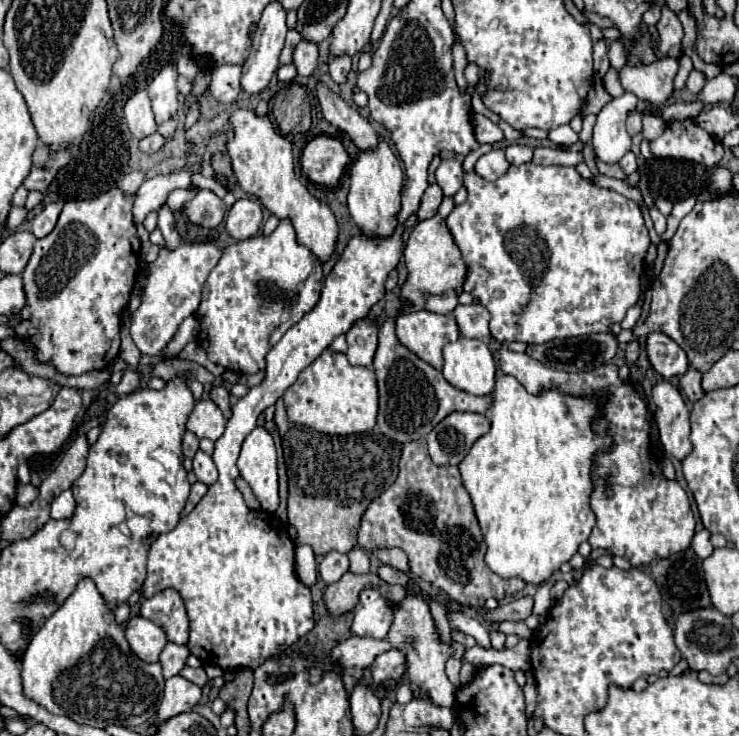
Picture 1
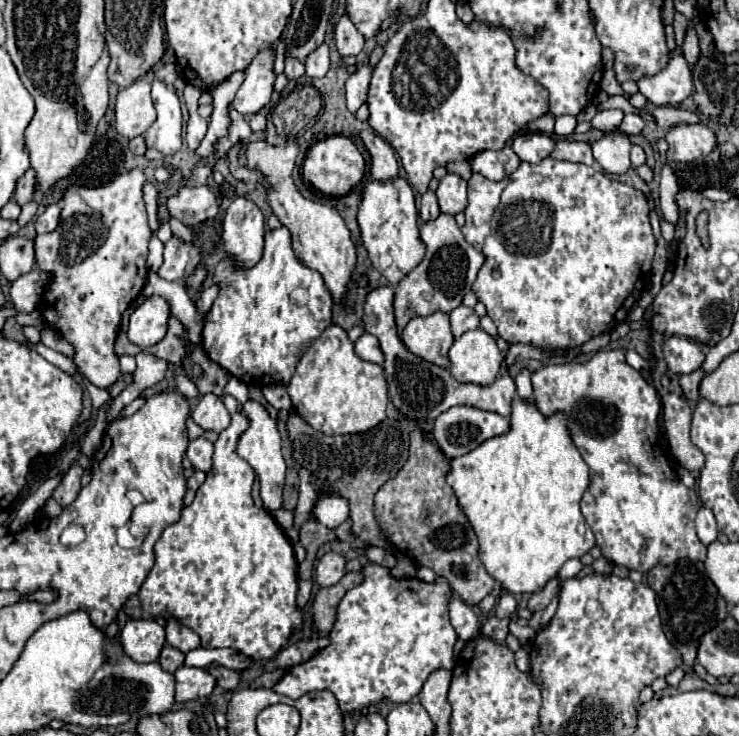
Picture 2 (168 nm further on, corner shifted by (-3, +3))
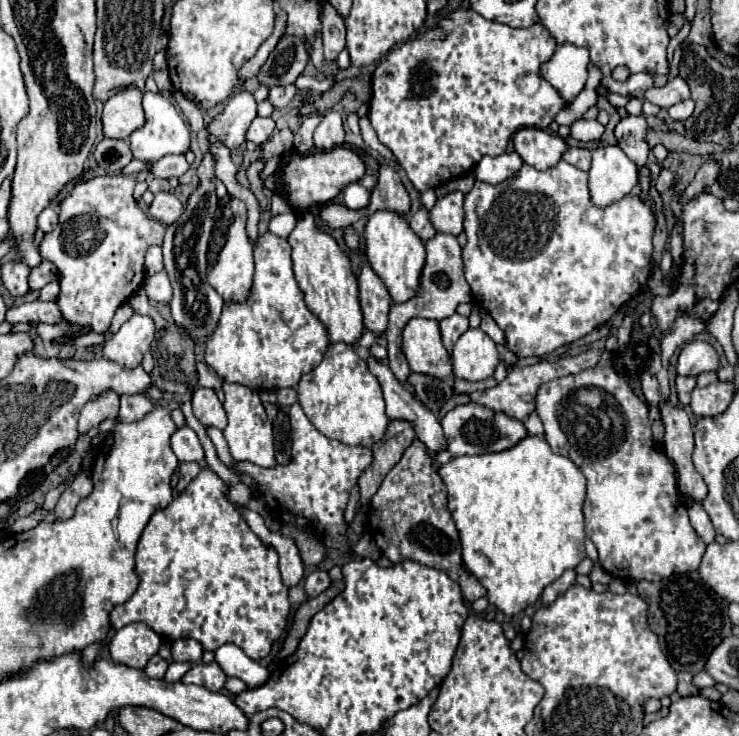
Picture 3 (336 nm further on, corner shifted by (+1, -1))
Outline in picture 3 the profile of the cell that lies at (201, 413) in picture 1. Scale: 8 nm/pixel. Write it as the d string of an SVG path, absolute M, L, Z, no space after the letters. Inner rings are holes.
M197 388L193 392L193 414L203 426L215 426L219 430L227 424L227 414L223 410L223 404L217 400L217 394L209 388Z

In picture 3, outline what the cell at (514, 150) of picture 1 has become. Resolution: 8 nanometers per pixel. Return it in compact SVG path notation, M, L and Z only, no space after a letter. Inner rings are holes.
M521 128L513 136L513 148L525 164L537 170L547 170L561 160L561 154L567 148L567 144L563 142L563 138L553 136L545 130Z

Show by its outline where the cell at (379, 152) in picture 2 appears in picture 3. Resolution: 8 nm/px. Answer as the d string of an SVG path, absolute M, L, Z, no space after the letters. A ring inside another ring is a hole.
M381 164L377 184L371 190L371 204L361 210L361 216L369 216L375 210L395 210L399 214L405 214L409 212L409 206L411 200L399 174L389 164Z

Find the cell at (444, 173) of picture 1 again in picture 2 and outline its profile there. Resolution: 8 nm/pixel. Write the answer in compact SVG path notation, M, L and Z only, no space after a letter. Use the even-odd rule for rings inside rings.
M447 174L437 188L439 208L443 214L457 216L467 206L467 182L455 174Z

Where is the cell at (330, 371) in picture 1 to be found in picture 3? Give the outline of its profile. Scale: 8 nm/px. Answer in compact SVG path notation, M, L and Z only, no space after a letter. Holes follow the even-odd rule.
M345 342L329 344L321 364L301 378L297 398L305 416L321 434L349 446L375 444L389 424L379 380L369 372L367 362L357 356L355 348Z

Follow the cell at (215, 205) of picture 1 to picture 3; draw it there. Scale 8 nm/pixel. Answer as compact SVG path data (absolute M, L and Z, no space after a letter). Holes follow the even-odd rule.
M159 192L159 194L155 194L155 200L153 200L149 212L155 220L171 226L185 212L185 204L173 192Z

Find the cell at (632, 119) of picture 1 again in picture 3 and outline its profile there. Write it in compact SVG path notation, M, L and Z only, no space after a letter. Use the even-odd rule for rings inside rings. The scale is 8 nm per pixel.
M627 116L615 126L615 136L631 152L637 148L637 144L641 144L645 130L647 130L647 122L643 116Z

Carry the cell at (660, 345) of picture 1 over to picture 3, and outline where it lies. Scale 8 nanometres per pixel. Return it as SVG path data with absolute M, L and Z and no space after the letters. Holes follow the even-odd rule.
M691 340L683 346L677 360L677 374L681 376L699 376L701 372L719 370L719 358L713 346L701 340Z

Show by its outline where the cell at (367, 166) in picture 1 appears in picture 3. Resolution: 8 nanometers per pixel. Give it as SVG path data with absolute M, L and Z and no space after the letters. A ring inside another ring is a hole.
M377 210L369 216L365 226L365 256L369 266L387 286L393 302L405 302L417 294L421 268L425 264L425 248L421 238L409 228L403 214L393 210Z

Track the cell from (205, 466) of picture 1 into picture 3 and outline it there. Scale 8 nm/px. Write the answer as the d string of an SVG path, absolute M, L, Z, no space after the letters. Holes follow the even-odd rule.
M185 426L185 428L179 428L173 438L171 438L171 448L177 456L179 462L203 462L205 460L205 452L203 452L203 446L197 438L197 434Z

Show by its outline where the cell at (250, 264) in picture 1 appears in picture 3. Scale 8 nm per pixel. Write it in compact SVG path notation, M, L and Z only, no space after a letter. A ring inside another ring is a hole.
M265 232L255 242L255 278L245 302L227 302L223 306L221 320L207 340L205 364L215 370L225 382L245 384L255 392L261 390L281 390L295 388L303 374L311 372L323 358L329 344L329 334L325 324L309 310L305 304L305 294L301 292L293 268L291 268L291 246L285 238Z

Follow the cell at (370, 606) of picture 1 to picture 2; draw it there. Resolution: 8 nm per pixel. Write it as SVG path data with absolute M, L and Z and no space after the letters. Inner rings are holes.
M367 564L361 568L363 582L351 588L341 602L337 604L335 626L329 632L329 644L313 654L307 662L295 664L289 668L283 678L273 686L273 692L289 696L293 700L305 696L311 690L329 690L345 716L389 700L395 704L413 700L431 672L453 668L453 646L459 640L455 628L449 620L449 600L451 586L443 576L437 576L433 582L423 582L419 578L399 580L391 574L389 568L379 564Z

